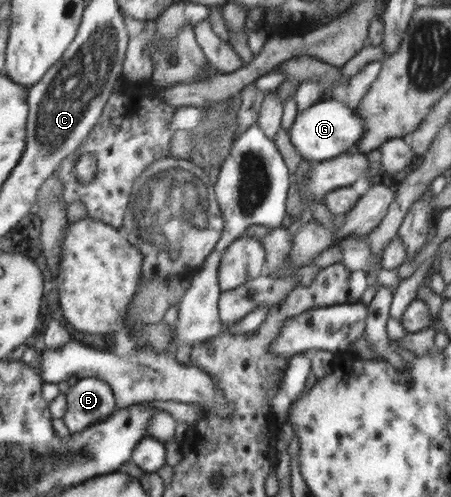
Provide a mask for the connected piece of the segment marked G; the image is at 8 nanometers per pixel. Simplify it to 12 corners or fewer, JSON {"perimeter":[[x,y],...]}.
{"perimeter":[[334,99],[297,111],[289,140],[313,163],[347,154],[365,133]]}

